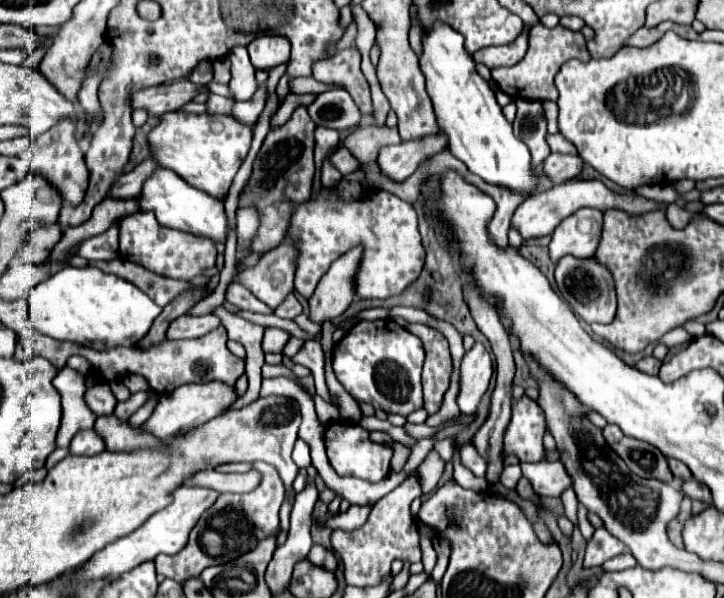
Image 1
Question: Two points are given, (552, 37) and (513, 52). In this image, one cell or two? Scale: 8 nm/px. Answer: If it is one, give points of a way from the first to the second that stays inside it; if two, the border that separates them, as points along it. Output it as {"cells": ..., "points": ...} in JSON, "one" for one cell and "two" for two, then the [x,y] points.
{"cells":"two","points":[[492,71],[494,68],[513,66],[522,60],[528,49],[528,33]]}

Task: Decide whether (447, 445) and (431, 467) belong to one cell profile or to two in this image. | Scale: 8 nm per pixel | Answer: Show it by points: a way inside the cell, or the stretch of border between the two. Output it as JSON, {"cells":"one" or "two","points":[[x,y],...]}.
{"cells":"two","points":[[433,449],[438,451],[438,454],[440,454],[440,456],[445,460],[446,463]]}

